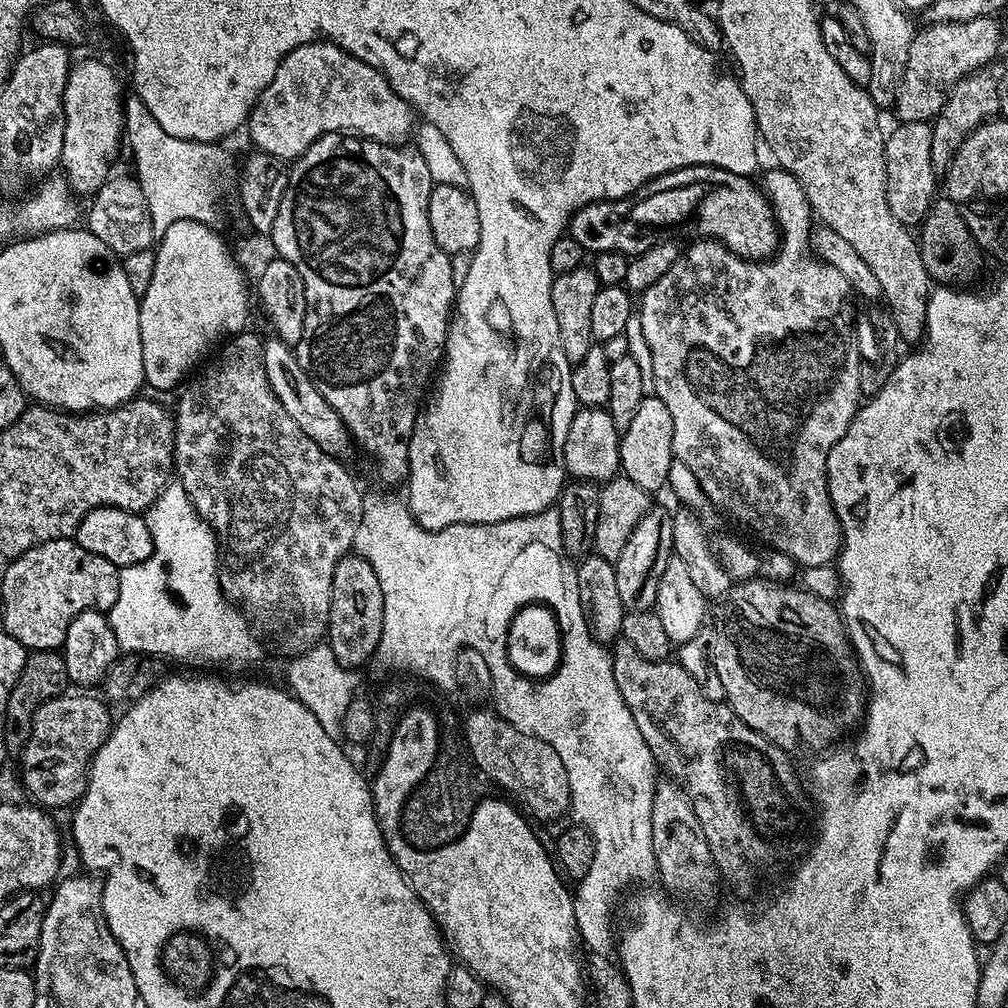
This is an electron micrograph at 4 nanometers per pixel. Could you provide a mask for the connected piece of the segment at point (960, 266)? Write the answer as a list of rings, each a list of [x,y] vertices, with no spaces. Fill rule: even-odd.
[[[947,196],[937,197],[933,201],[919,225],[917,244],[922,254],[922,264],[926,267],[929,279],[935,283],[944,286],[963,284],[972,279],[980,268],[982,250],[970,234],[965,219],[958,212],[958,206]]]

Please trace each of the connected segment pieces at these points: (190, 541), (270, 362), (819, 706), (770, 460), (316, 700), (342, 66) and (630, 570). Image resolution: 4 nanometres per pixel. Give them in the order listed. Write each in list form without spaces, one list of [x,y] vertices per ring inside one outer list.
[[[179,482],[169,483],[160,497],[146,509],[146,519],[152,539],[150,558],[141,564],[120,569],[118,598],[106,613],[121,653],[145,652],[148,656],[166,658],[166,636],[176,636],[176,632],[180,632],[176,628],[202,628],[204,632],[212,632],[216,636],[214,628],[218,626],[222,630],[228,628],[228,636],[238,636],[242,630],[238,617],[233,611],[228,611],[221,603],[222,597],[217,596],[218,563],[212,553],[218,548],[216,533],[197,515],[184,487]]]
[[[269,338],[263,341],[262,355],[266,378],[278,402],[282,402],[282,410],[294,418],[294,426],[298,426],[298,430],[302,430],[302,434],[306,434],[306,438],[310,438],[310,442],[314,442],[326,454],[344,458],[354,448],[354,441],[336,411],[322,398],[322,394],[318,394],[314,382],[310,382],[310,378],[298,366],[295,351],[281,340]]]
[[[757,578],[754,580],[742,580],[736,583],[733,583],[732,588],[730,591],[725,594],[723,600],[719,601],[715,605],[714,608],[714,616],[716,612],[716,644],[715,640],[714,643],[711,645],[710,652],[711,656],[710,659],[712,661],[712,665],[716,668],[716,673],[718,674],[718,678],[722,678],[722,690],[724,691],[724,700],[727,704],[734,710],[734,714],[738,714],[738,718],[742,718],[742,722],[746,722],[746,726],[750,726],[754,730],[758,730],[758,734],[762,734],[765,738],[770,741],[772,744],[777,744],[780,748],[783,748],[785,752],[792,754],[795,753],[795,748],[809,748],[810,751],[816,752],[812,754],[820,754],[823,753],[825,750],[831,749],[833,745],[837,742],[843,741],[845,739],[844,732],[851,733],[853,729],[852,727],[859,725],[861,721],[864,719],[864,713],[866,711],[866,681],[864,678],[864,673],[860,671],[860,662],[856,658],[855,652],[852,650],[851,644],[848,642],[848,633],[844,630],[844,621],[840,614],[840,609],[837,607],[835,603],[831,600],[823,600],[822,598],[818,598],[812,592],[805,590],[803,587],[797,586],[797,588],[788,588],[792,586],[777,586],[773,581],[766,580],[763,578]]]
[[[772,166],[762,179],[762,191],[768,198],[768,205],[776,215],[776,227],[780,229],[780,246],[775,256],[766,260],[744,260],[736,256],[718,240],[697,239],[680,255],[678,262],[654,286],[642,293],[638,300],[638,315],[641,318],[642,331],[646,336],[646,345],[650,348],[653,363],[653,380],[655,395],[666,402],[666,410],[670,410],[670,418],[674,418],[674,446],[672,454],[682,461],[690,474],[700,480],[702,490],[713,509],[733,516],[740,524],[745,524],[760,540],[765,540],[769,549],[786,554],[797,565],[813,568],[823,564],[832,564],[840,555],[842,533],[840,520],[836,516],[834,506],[828,493],[828,471],[826,462],[830,450],[846,434],[850,422],[856,416],[856,409],[862,403],[859,388],[859,372],[862,359],[856,341],[852,304],[848,299],[854,296],[850,282],[834,266],[821,260],[812,251],[812,234],[814,231],[814,213],[806,190],[785,168]]]
[[[319,644],[296,656],[287,663],[287,666],[289,691],[314,714],[322,730],[331,738],[337,739],[341,735],[341,724],[346,716],[346,709],[359,693],[357,690],[360,686],[361,673],[355,669],[342,667],[326,644]]]
[[[314,40],[310,44],[300,44],[280,59],[270,86],[262,90],[256,105],[252,107],[252,113],[248,115],[246,129],[259,151],[278,161],[291,162],[327,132],[343,132],[365,140],[376,140],[379,144],[403,145],[407,141],[404,139],[407,136],[409,139],[414,132],[412,116],[414,110],[389,86],[384,73],[354,58],[336,44],[327,40]]]
[[[653,506],[647,514],[634,526],[634,534],[622,546],[622,554],[614,562],[617,572],[619,597],[624,607],[630,612],[646,612],[656,607],[658,598],[658,582],[662,582],[662,570],[666,570],[666,562],[674,555],[672,551],[672,517],[671,511]]]

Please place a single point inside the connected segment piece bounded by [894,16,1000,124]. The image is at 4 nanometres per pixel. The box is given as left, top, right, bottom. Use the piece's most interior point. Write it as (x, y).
(941, 54)

